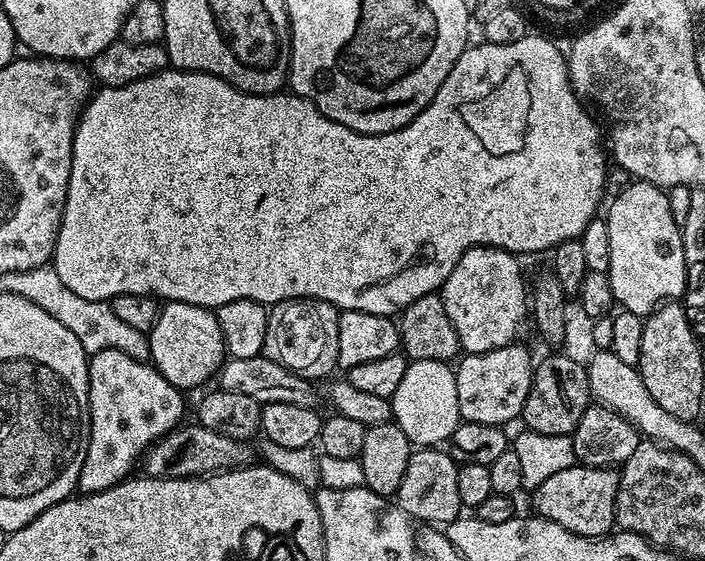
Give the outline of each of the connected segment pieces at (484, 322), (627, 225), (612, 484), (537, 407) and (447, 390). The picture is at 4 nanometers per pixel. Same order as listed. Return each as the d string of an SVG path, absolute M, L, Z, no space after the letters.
M471 248L450 270L450 278L446 278L438 295L446 306L446 314L450 314L450 322L454 322L465 353L489 352L513 343L524 319L529 319L530 296L516 260L519 259L513 253L501 248Z
M633 179L622 194L611 197L606 219L610 234L608 281L623 311L646 318L665 302L683 297L688 286L682 228L670 214L668 193L648 180Z
M579 462L571 464L558 474L550 474L546 482L531 489L531 511L535 515L558 522L579 536L606 536L616 523L616 499L620 473L616 468L588 468Z
M548 356L534 368L530 394L522 413L523 427L538 434L571 436L582 414L590 406L592 391L588 385L588 369L568 356Z
M413 360L409 363L406 375L398 390L390 397L392 401L392 420L406 434L416 446L440 446L451 441L454 430L461 424L460 411L458 410L458 382L456 373L451 363L443 360Z

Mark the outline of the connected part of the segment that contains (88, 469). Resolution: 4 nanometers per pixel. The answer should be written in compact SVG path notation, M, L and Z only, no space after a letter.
M98 348L91 353L88 362L88 409L90 410L90 438L86 450L86 462L78 474L77 489L81 493L110 490L115 484L133 475L132 467L137 467L142 453L149 444L162 439L170 430L185 419L184 400L181 389L175 388L159 372L156 365L148 360L130 358L117 348Z

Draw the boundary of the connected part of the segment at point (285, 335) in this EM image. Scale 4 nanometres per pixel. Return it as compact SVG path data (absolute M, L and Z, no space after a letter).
M283 300L268 308L263 355L286 366L304 380L319 382L338 368L338 328L341 309L325 300Z

